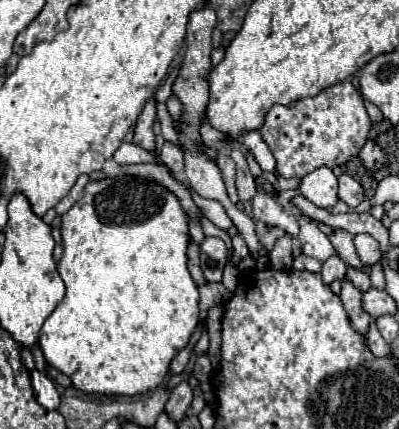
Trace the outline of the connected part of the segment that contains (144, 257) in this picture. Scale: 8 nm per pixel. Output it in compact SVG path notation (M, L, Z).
M112 177L102 181L90 181L86 185L84 197L72 205L72 209L62 215L62 237L64 237L64 257L58 263L58 273L66 283L66 297L58 303L54 313L44 321L40 329L40 349L50 363L50 367L62 371L72 379L72 385L86 393L104 393L104 395L140 395L150 389L156 389L164 377L168 375L170 361L176 357L180 349L184 349L198 327L198 287L190 277L188 271L188 245L190 245L190 231L188 231L188 215L182 209L176 195L172 195L166 187L160 187L160 183L152 183L152 179L140 179L140 177Z

